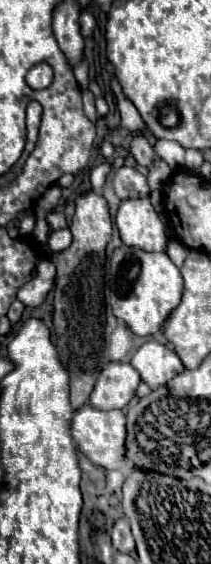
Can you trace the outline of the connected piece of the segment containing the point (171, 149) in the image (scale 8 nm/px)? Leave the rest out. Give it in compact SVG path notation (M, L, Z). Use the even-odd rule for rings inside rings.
M158 140L158 144L154 146L156 154L172 168L172 170L182 170L184 168L184 150L178 142L170 142L170 140Z

